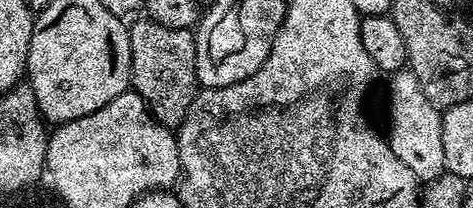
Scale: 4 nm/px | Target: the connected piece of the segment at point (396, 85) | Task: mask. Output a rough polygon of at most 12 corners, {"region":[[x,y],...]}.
{"region":[[418,78],[388,84],[388,146],[431,182],[445,171],[441,113]]}

